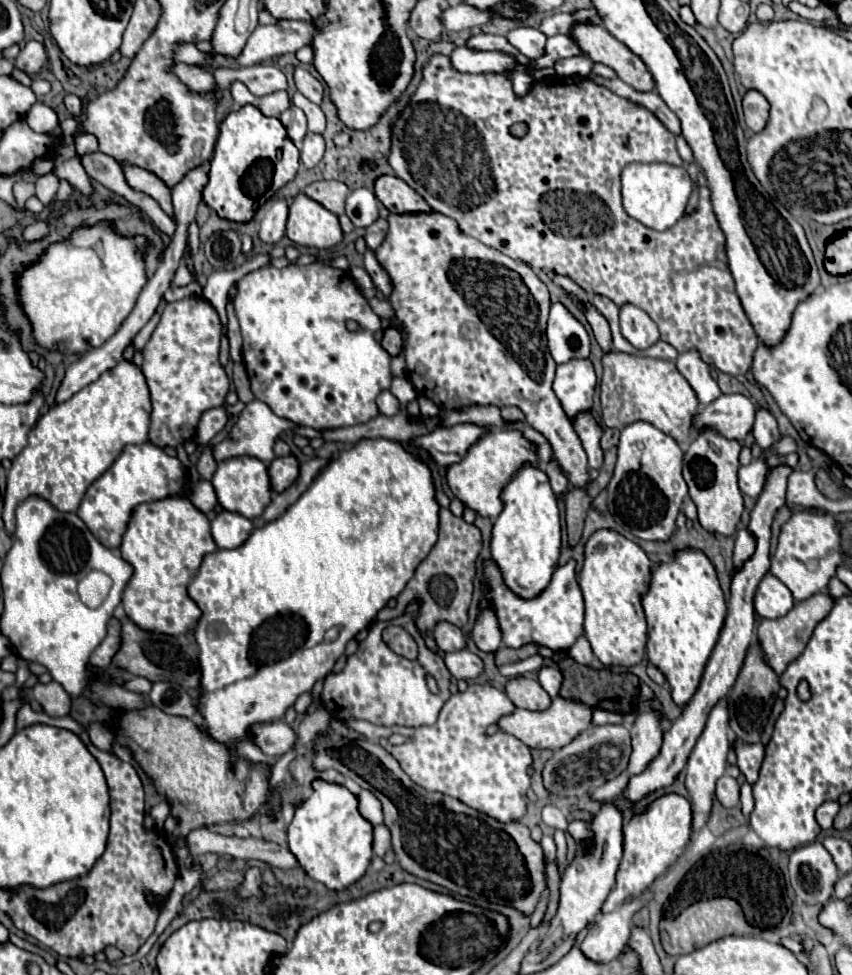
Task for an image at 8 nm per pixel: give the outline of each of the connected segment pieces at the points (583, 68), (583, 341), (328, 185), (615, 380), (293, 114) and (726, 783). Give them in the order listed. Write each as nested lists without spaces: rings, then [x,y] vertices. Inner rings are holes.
[[[584,55],[568,57],[568,59],[560,59],[554,65],[554,69],[562,77],[586,77],[586,75],[592,75],[592,61]]]
[[[560,301],[550,307],[546,337],[552,359],[558,365],[572,359],[588,359],[590,355],[590,337],[584,325]]]
[[[316,181],[316,183],[308,185],[304,189],[304,193],[310,199],[318,201],[328,211],[332,211],[334,215],[342,215],[344,201],[346,201],[346,195],[350,193],[350,189],[344,183],[336,183],[336,181]]]
[[[620,351],[614,353],[604,353],[602,359],[604,365],[604,375],[600,383],[600,399],[602,399],[602,419],[606,427],[616,427],[622,429],[628,423],[634,421],[648,421],[666,435],[670,435],[676,443],[686,443],[696,435],[694,429],[694,415],[698,413],[698,397],[690,383],[680,375],[676,365],[672,361],[660,361],[660,359],[650,359],[650,357],[632,357]]]
[[[290,105],[282,115],[280,115],[280,121],[282,121],[282,125],[286,127],[286,131],[288,131],[288,137],[292,139],[292,143],[294,145],[300,145],[302,143],[302,139],[304,139],[304,135],[306,135],[306,115],[298,109],[298,107],[294,107],[294,105]]]
[[[722,775],[716,781],[716,799],[726,809],[732,809],[732,807],[740,805],[740,785],[738,785],[738,781],[730,775]]]

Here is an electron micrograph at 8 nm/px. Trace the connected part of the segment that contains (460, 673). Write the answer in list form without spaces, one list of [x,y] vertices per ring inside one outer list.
[[[460,649],[460,651],[452,651],[444,655],[444,663],[448,667],[448,671],[456,677],[456,679],[474,679],[482,673],[482,661],[478,655],[470,653],[468,649]]]

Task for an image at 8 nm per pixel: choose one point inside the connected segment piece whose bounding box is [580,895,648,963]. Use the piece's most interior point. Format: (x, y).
(605, 940)

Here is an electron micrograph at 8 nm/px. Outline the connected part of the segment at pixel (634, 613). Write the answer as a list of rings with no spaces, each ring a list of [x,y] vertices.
[[[598,529],[584,545],[580,589],[586,603],[584,635],[604,665],[636,665],[645,658],[647,623],[640,595],[650,583],[650,559],[630,539],[612,529]]]

